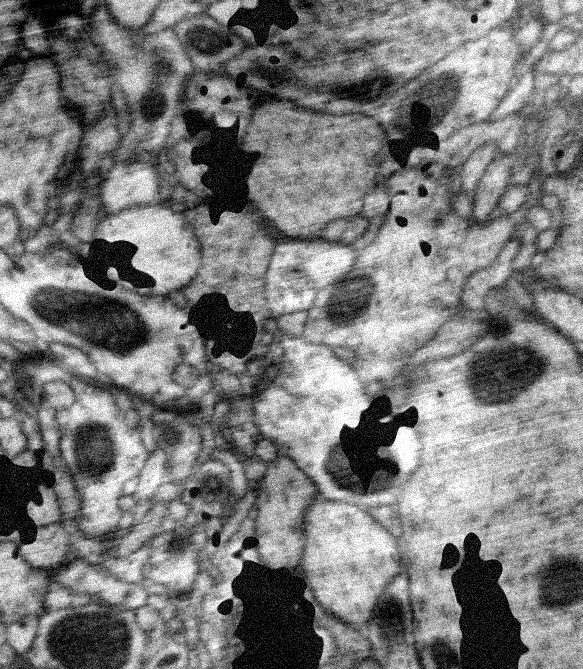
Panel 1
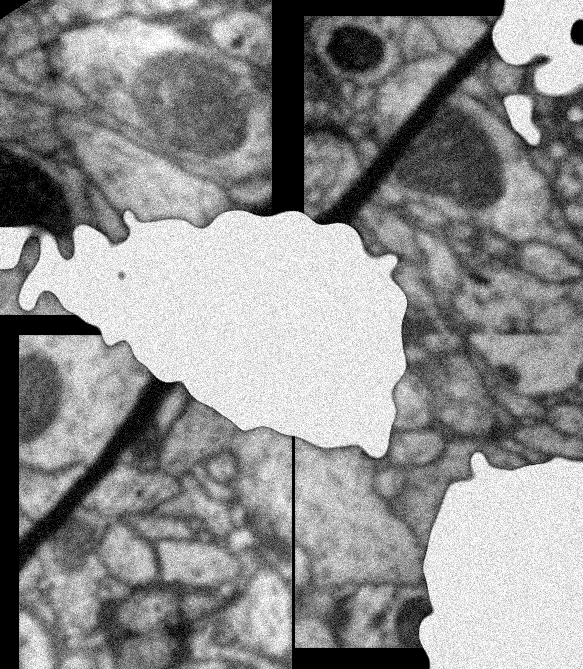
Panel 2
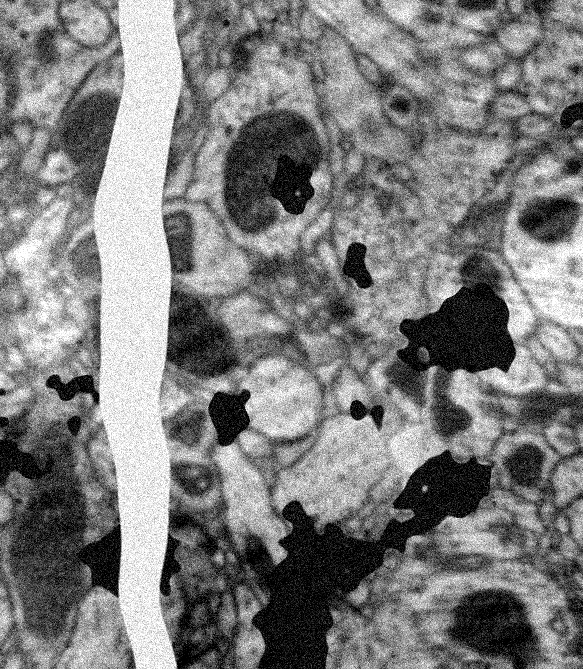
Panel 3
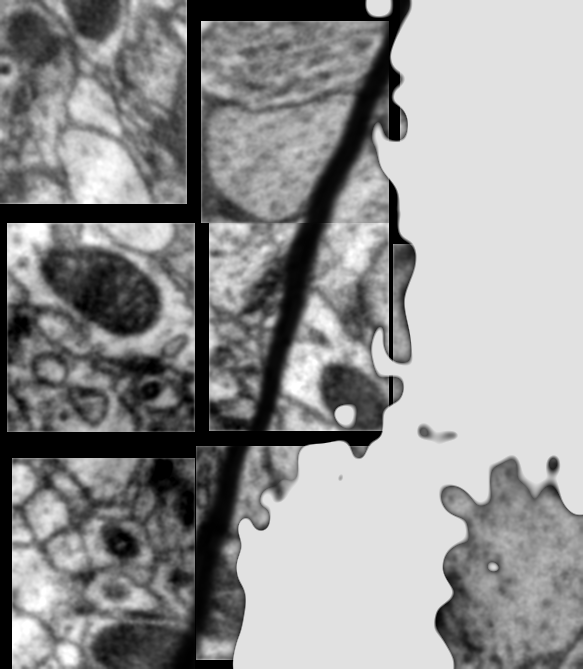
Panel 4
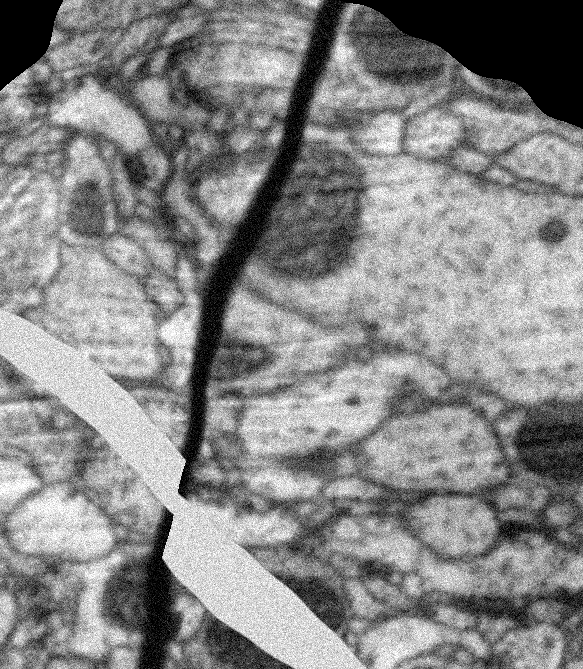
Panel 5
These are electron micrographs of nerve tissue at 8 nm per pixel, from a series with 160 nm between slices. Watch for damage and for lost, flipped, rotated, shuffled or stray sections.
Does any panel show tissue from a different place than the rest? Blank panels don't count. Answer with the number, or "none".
3

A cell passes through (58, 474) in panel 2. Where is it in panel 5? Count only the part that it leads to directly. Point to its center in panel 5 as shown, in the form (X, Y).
(544, 157)

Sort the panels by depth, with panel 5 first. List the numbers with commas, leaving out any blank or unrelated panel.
5, 4, 1, 2

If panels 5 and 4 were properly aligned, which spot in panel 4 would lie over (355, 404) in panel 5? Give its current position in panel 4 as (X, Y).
(316, 353)

